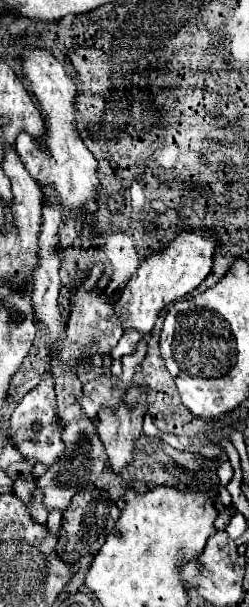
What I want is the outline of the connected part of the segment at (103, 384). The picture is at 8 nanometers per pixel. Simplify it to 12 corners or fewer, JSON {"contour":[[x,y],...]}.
{"contour":[[101,375],[83,385],[77,401],[89,418],[115,407],[121,393]]}

